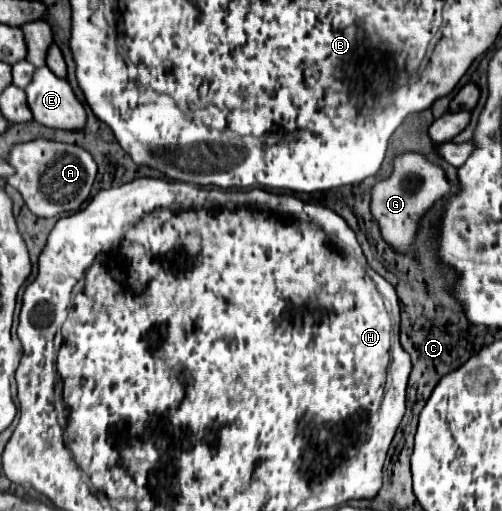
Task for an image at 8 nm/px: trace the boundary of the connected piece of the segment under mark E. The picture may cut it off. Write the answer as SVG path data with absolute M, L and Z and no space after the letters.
M38 67L24 89L28 107L38 123L56 129L84 127L84 107L66 79L56 77L48 67Z

